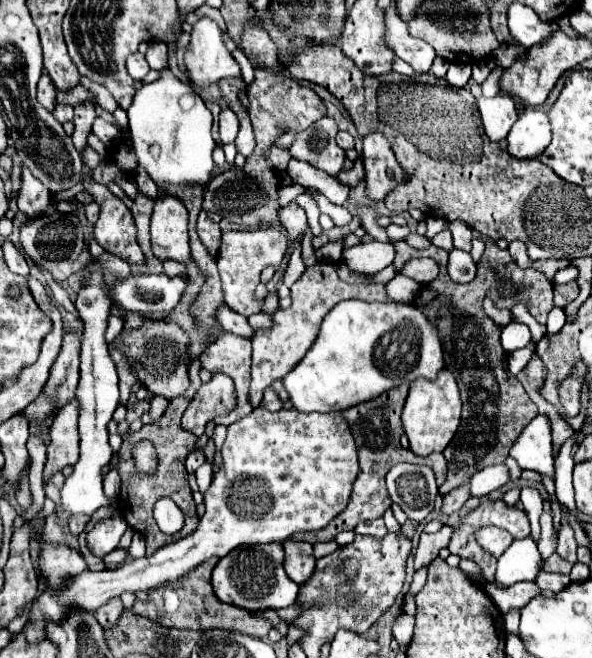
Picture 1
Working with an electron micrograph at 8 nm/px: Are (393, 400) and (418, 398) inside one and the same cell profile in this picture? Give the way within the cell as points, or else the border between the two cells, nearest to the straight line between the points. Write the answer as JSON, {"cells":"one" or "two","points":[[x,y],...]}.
{"cells":"two","points":[[404,433],[402,412],[403,407],[405,406],[405,401],[407,400],[410,384]]}

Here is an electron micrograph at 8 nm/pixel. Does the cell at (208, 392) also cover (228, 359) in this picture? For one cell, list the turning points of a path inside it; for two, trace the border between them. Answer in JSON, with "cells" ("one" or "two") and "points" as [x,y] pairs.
{"cells":"two","points":[[213,373],[223,372],[231,377],[236,393],[235,406],[227,415],[217,417],[214,421]]}

